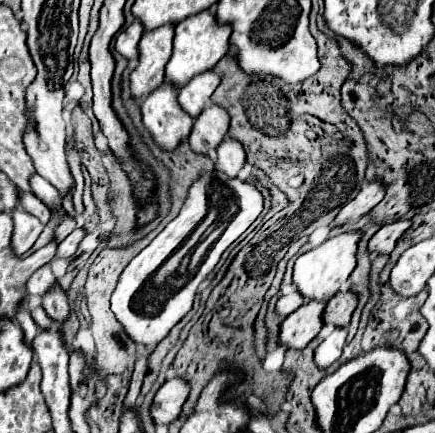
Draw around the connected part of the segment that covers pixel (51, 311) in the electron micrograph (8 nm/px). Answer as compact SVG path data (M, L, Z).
M55 283L45 295L43 295L43 309L47 311L47 315L51 319L63 321L69 315L69 303L67 303L67 295L61 289L59 283Z

